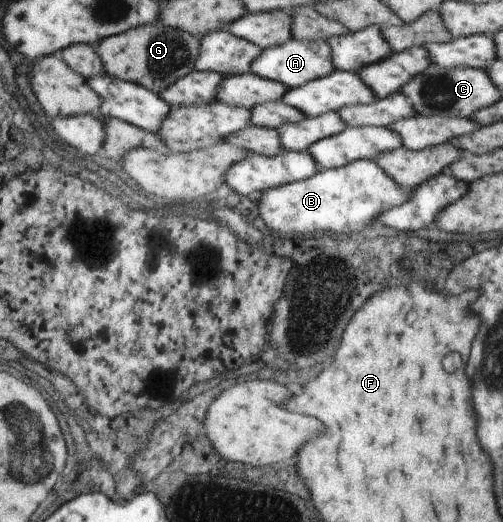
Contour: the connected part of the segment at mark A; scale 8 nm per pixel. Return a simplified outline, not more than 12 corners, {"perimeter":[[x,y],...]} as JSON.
{"perimeter":[[292,38],[250,67],[290,89],[334,73],[327,41]]}

